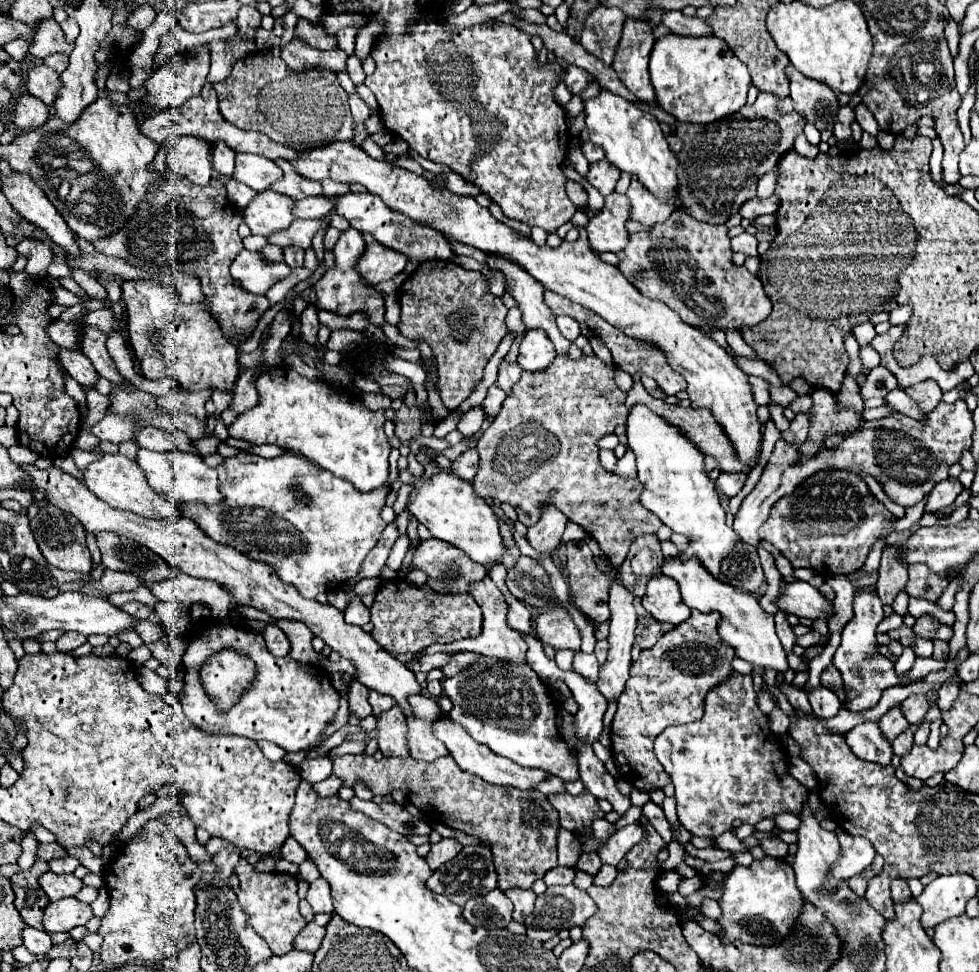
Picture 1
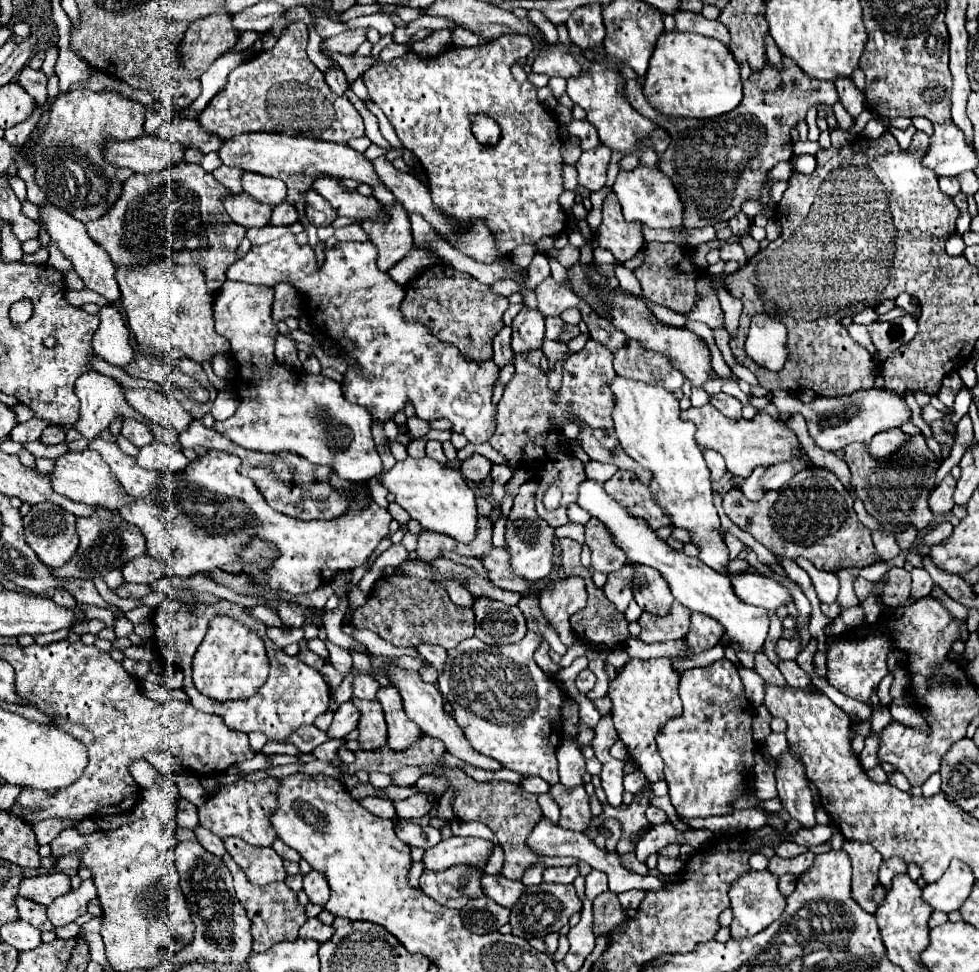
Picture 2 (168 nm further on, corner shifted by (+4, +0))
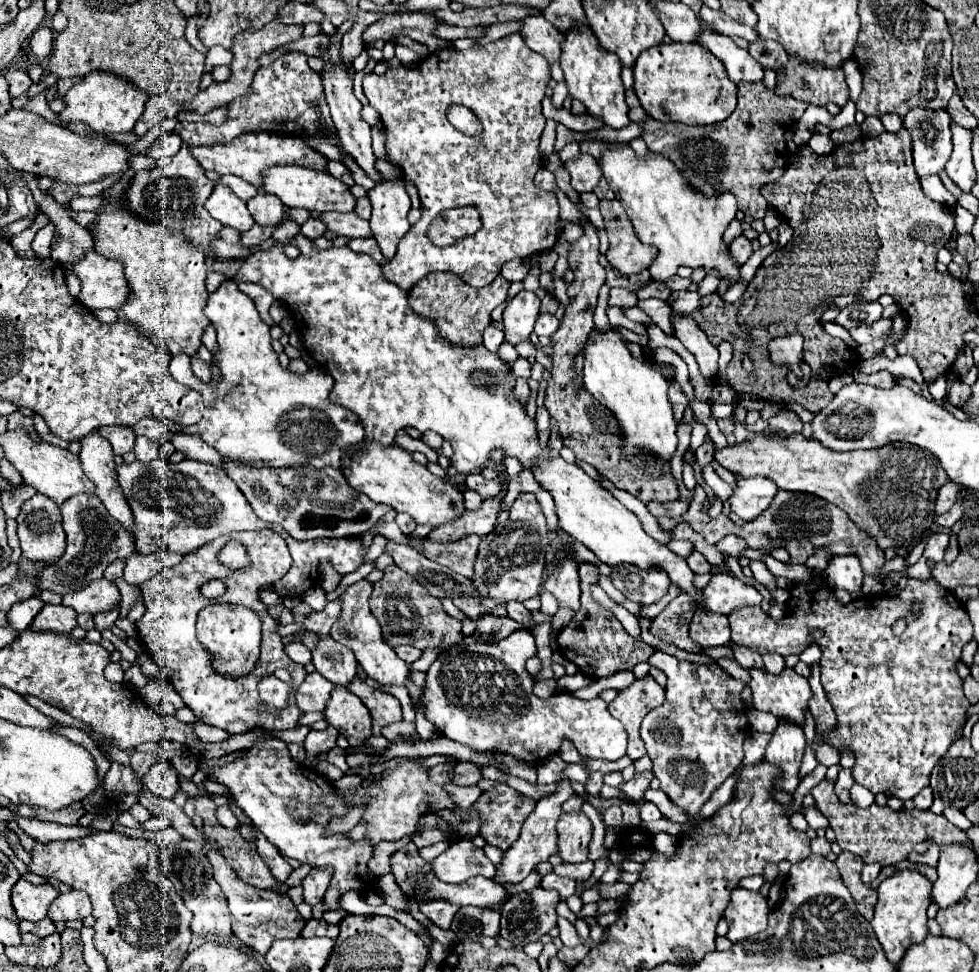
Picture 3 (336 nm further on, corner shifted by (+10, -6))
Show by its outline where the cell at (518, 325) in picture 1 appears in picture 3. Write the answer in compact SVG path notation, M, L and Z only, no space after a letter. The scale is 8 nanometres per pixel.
M488 325L484 329L484 347L490 351L498 351L500 343L504 341L504 333L500 329L496 329L494 325Z

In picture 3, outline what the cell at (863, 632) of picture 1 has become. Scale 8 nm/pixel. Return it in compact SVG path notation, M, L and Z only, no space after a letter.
M836 555L828 563L824 571L826 581L832 585L832 589L846 589L852 595L862 595L862 577L864 571L860 567L860 561L856 555Z

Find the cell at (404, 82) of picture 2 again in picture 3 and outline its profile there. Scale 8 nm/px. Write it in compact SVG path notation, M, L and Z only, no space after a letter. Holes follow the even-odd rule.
M518 33L466 51L440 49L430 53L416 67L392 67L384 75L368 73L364 77L364 95L380 113L386 129L386 157L402 171L406 181L416 185L422 201L422 219L412 225L406 237L398 243L396 255L382 265L384 277L388 277L388 281L408 291L432 271L452 271L470 287L480 289L498 277L500 267L506 261L514 257L528 259L554 247L558 241L558 201L552 193L534 185L534 175L542 167L538 143L546 125L540 103L546 95L550 79L548 61L540 53L530 51ZM452 103L468 107L480 119L482 131L478 135L464 135L448 123L446 109ZM466 205L474 205L480 211L482 229L476 235L458 241L454 247L434 247L426 237L430 221L442 209Z

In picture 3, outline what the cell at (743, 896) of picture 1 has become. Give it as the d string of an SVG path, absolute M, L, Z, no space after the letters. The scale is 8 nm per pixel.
M742 887L732 891L730 905L724 911L724 919L730 925L728 939L732 943L748 939L756 933L766 931L768 927L768 901L760 893L748 893Z

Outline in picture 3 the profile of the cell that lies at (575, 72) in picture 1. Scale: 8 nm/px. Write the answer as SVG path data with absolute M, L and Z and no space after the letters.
M532 15L532 17L522 19L520 35L522 35L526 47L544 55L550 63L560 57L560 43L564 41L562 33L558 29L554 29L542 15L538 15L538 17Z

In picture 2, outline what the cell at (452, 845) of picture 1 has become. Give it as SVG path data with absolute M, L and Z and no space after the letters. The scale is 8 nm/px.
M450 837L440 841L438 845L426 849L424 865L430 871L444 871L446 867L468 863L476 867L484 867L486 857L492 849L492 841L476 839L476 837Z

